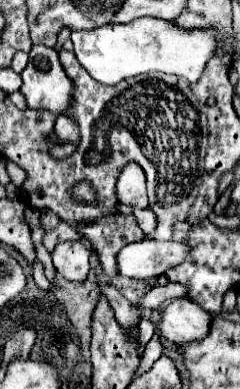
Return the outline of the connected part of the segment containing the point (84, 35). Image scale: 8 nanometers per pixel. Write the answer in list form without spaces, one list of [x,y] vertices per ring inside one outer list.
[[[142,17],[126,25],[104,25],[90,31],[72,31],[74,55],[78,63],[90,73],[92,79],[104,85],[116,85],[128,77],[160,71],[188,79],[196,83],[206,67],[206,61],[214,55],[216,33],[208,31],[184,31],[170,21]]]

